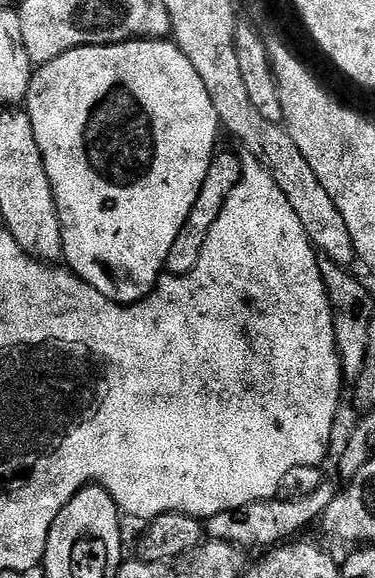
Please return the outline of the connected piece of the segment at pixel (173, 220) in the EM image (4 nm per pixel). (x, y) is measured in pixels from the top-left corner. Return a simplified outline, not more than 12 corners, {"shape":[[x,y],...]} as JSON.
{"shape":[[170,39],[80,47],[24,102],[65,264],[133,305],[219,148]]}

